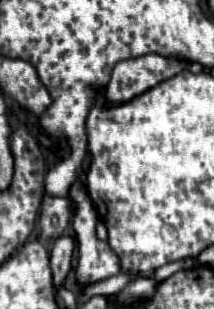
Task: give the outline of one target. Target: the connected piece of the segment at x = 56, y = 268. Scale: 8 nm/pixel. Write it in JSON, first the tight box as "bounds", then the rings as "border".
{"bounds":[51,237,73,289],"border":[[[59,237],[51,249],[51,271],[53,271],[53,285],[59,289],[71,271],[73,261],[73,239]]]}

